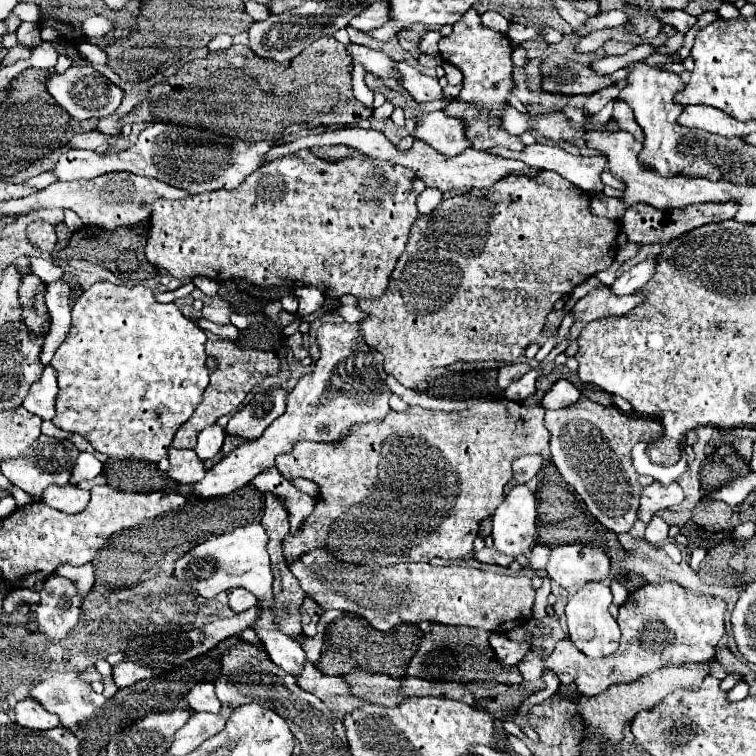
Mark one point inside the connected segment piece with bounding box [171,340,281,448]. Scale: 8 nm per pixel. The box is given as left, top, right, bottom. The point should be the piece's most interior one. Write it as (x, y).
(238, 369)

